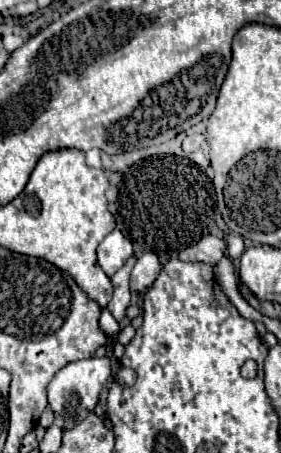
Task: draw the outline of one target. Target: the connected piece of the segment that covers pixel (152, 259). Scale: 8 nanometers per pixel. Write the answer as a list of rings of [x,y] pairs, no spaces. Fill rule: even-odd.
[[[154,252],[142,254],[136,260],[134,268],[132,268],[132,274],[130,274],[130,290],[140,292],[140,294],[146,292],[154,284],[154,280],[158,278],[160,270],[162,270],[162,266],[160,266],[158,256]]]

